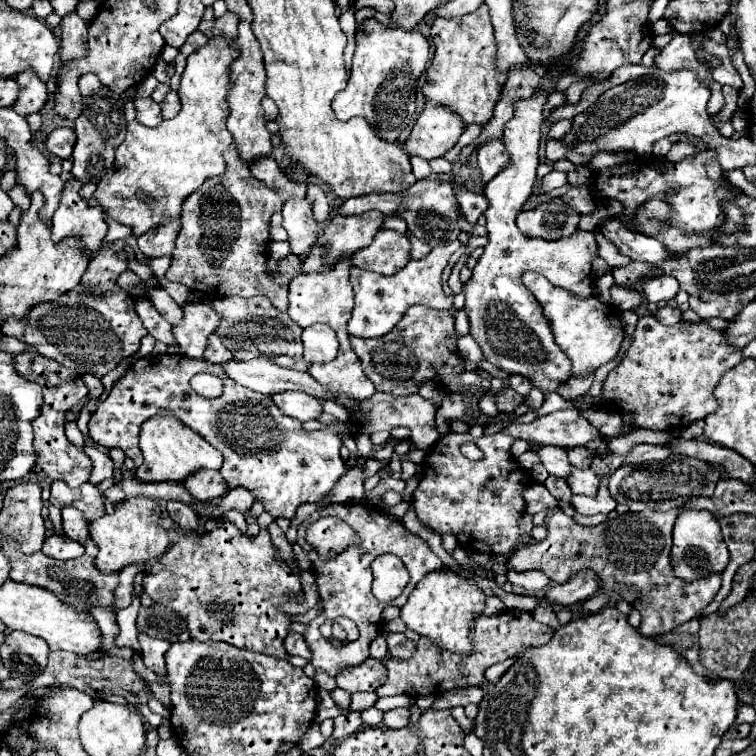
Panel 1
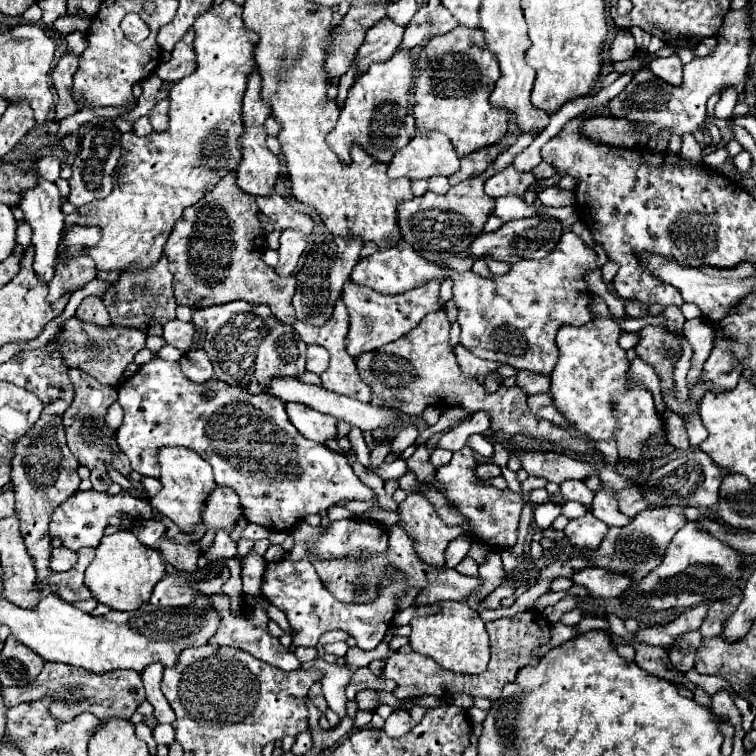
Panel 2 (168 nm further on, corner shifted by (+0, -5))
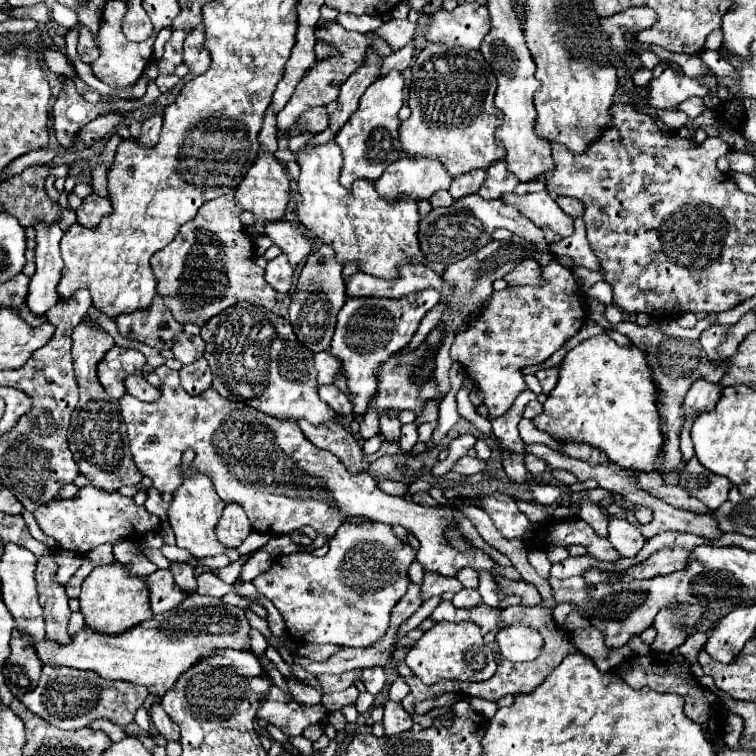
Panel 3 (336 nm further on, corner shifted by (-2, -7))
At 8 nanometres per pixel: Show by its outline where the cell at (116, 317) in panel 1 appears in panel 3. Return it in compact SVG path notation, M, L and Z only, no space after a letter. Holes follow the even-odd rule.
M114 346L98 364L98 378L100 384L108 390L108 394L118 400L122 398L122 394L126 394L124 380L132 374L140 374L144 366L146 366L144 354L140 354L138 350Z

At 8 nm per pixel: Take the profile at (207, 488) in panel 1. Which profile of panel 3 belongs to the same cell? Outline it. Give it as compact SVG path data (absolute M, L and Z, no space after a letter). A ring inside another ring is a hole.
M228 504L216 526L216 536L224 546L238 548L246 540L250 530L252 526L246 512L238 504Z

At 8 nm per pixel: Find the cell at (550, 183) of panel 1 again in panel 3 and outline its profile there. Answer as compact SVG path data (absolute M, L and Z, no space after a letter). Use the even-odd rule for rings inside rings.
M558 196L558 198L556 198L556 204L558 204L568 216L572 216L572 218L582 218L582 216L584 216L584 206L582 206L582 202L578 202L578 200L574 200L574 198Z

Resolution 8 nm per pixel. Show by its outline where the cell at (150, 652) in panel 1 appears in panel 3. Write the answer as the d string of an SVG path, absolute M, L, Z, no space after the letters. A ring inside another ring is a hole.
M160 704L152 706L150 716L152 716L152 722L162 738L166 738L168 742L180 742L180 728L170 720L170 716L162 710Z

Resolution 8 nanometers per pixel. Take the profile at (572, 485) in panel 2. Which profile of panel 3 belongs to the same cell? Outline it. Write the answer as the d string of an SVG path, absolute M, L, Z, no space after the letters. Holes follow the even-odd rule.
M590 500L582 502L580 518L586 520L598 536L608 536L608 518L606 518L606 512L598 504L594 504Z

